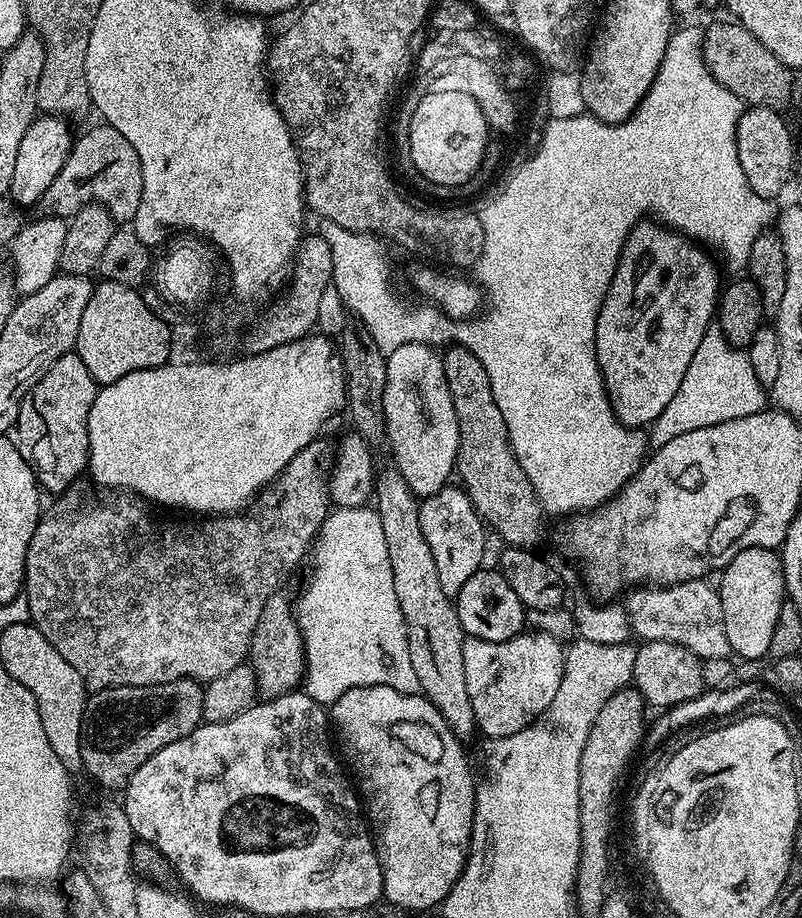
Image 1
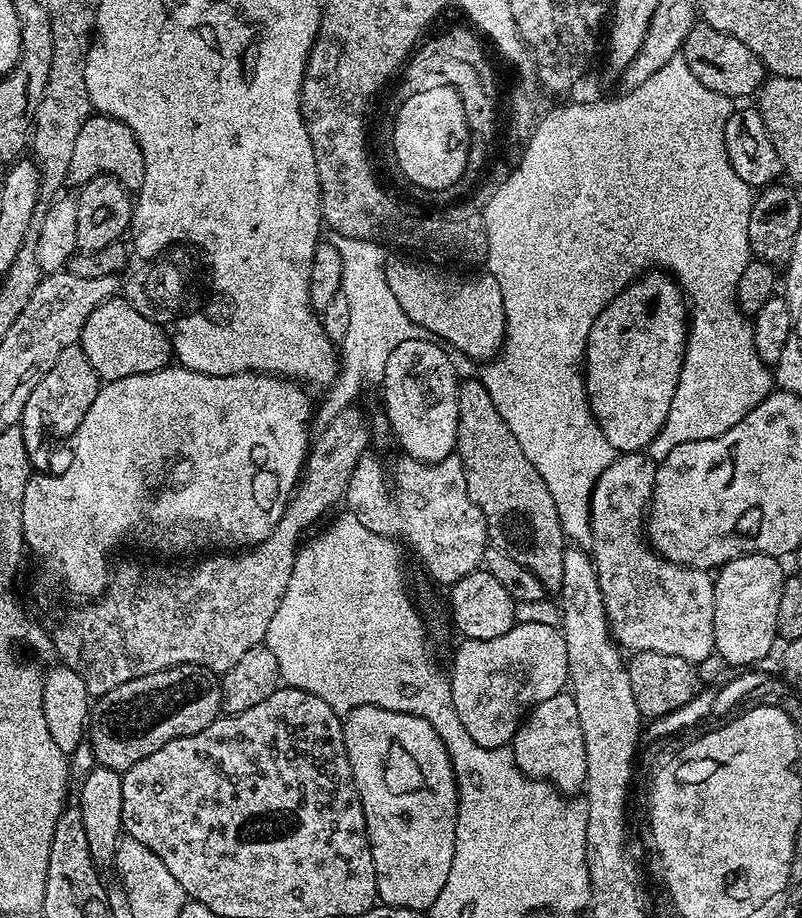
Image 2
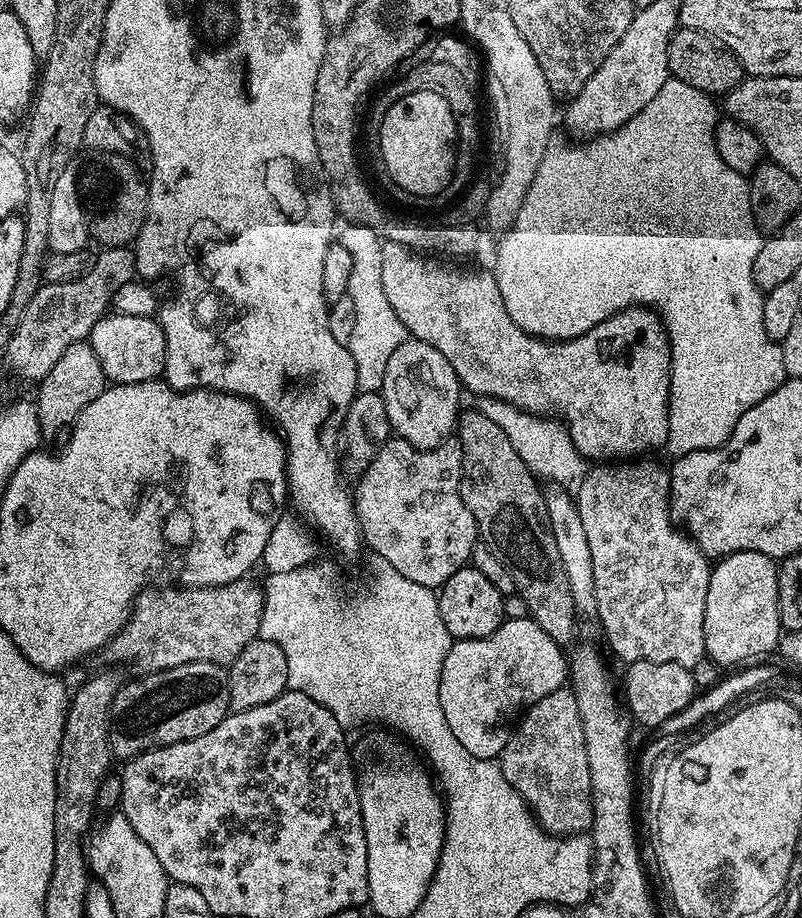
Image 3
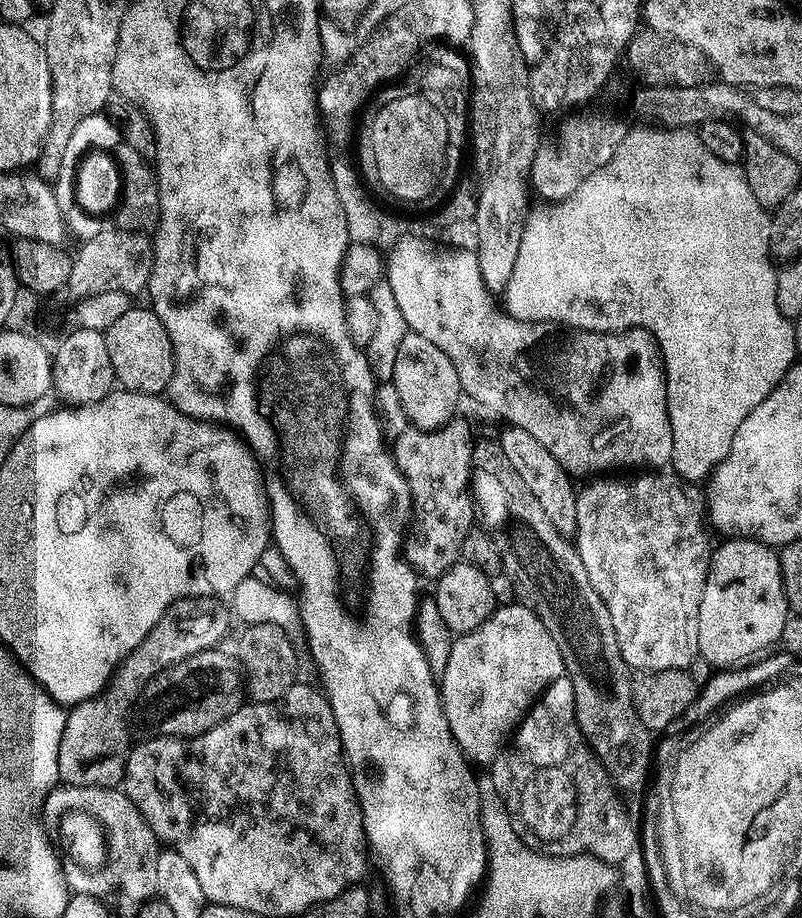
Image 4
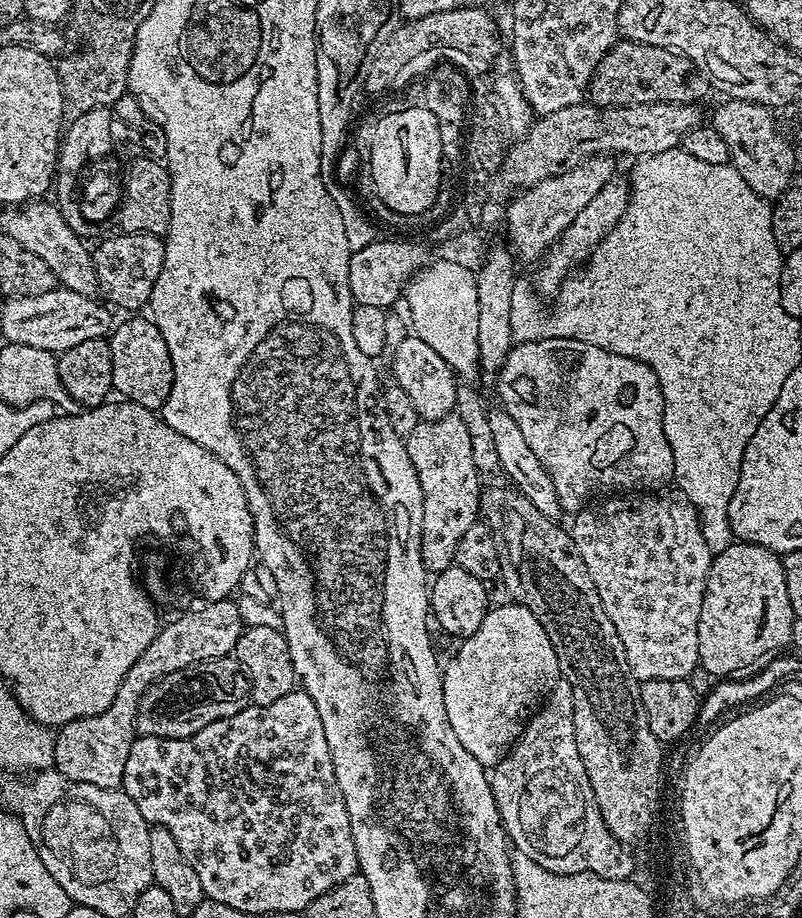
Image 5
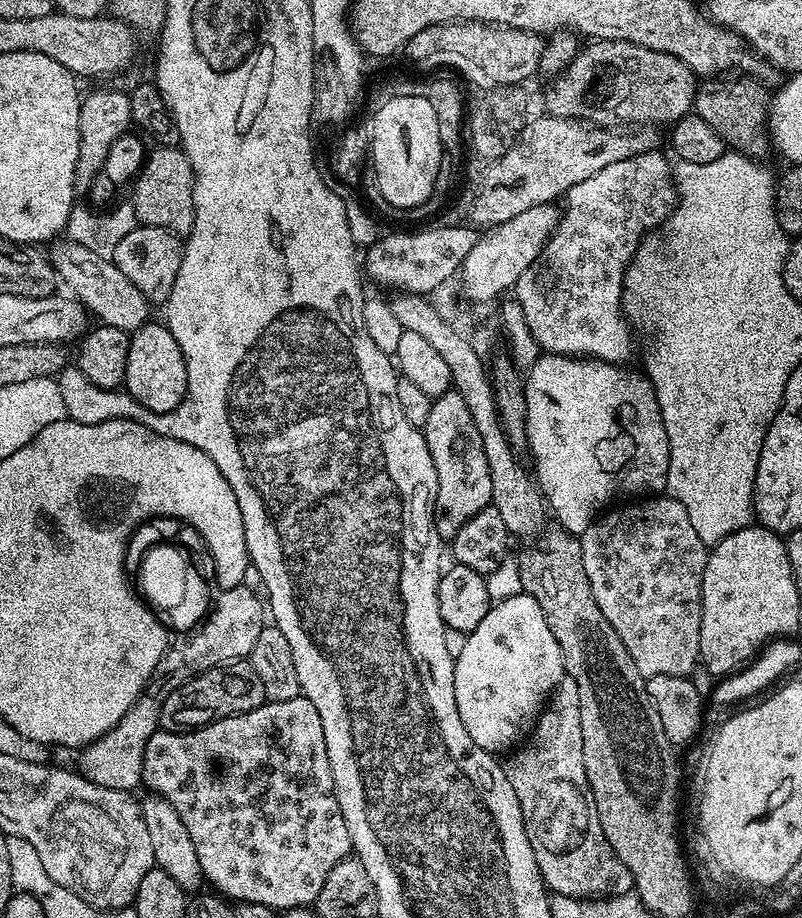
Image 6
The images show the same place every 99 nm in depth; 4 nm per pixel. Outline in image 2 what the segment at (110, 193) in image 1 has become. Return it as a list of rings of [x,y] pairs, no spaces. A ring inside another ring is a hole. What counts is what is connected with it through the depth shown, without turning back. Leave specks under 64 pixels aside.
[[[93,114],[82,126],[74,141],[74,154],[70,158],[69,181],[76,186],[83,186],[96,176],[113,176],[122,182],[122,186],[129,190],[139,190],[144,181],[146,166],[142,158],[142,150],[130,130],[122,122],[118,122],[112,116]]]

